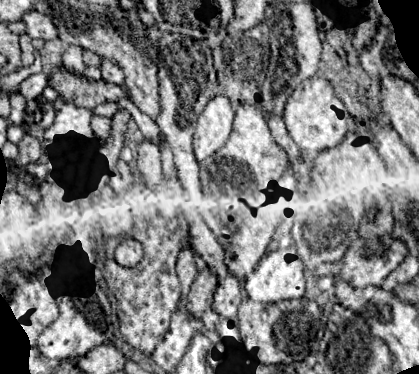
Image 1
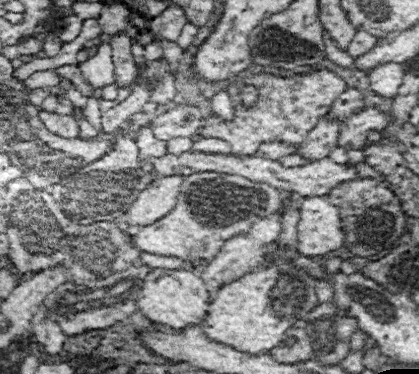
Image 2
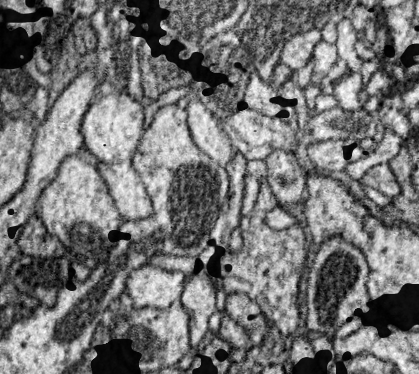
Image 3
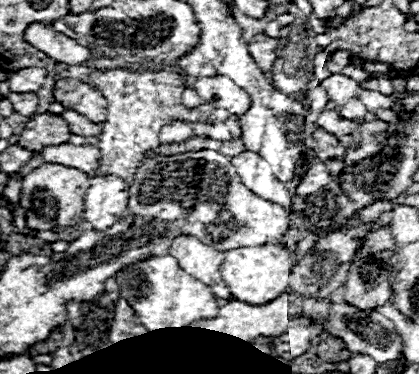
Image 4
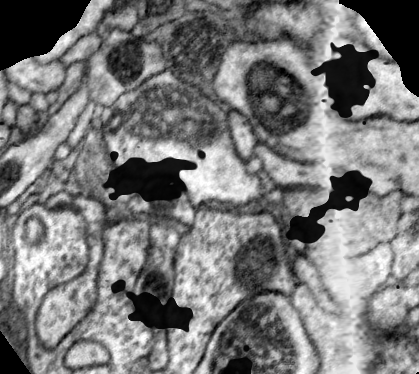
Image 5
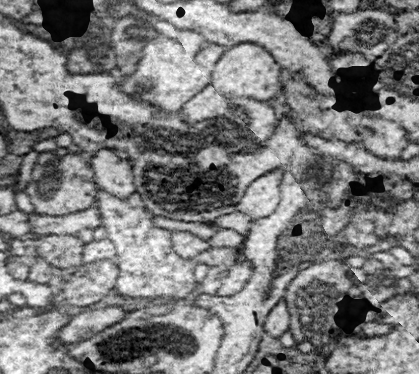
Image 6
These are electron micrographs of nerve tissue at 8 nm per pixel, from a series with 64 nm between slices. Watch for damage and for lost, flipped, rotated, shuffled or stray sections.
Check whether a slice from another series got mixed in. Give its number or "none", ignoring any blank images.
5

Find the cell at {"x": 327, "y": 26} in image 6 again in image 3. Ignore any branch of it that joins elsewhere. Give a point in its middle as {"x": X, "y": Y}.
{"x": 85, "y": 36}

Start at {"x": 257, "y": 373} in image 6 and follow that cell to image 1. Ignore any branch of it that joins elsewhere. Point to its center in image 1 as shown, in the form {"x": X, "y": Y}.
{"x": 55, "y": 198}

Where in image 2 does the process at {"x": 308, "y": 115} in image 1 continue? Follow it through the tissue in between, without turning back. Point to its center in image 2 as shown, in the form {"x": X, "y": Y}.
{"x": 176, "y": 298}

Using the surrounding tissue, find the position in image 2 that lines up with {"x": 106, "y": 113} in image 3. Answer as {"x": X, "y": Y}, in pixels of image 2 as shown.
{"x": 155, "y": 302}

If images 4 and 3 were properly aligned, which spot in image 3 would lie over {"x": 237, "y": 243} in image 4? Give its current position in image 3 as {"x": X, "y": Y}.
{"x": 143, "y": 148}

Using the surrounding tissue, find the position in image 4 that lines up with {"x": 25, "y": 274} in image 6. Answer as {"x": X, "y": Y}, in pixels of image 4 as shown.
{"x": 13, "y": 106}

